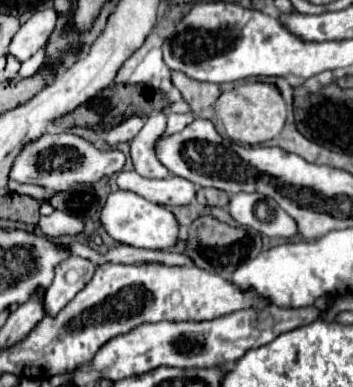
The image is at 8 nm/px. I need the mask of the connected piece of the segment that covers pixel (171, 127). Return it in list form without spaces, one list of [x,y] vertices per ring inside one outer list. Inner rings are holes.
[[[169,113],[167,115],[167,127],[165,127],[165,131],[163,131],[163,135],[157,139],[157,141],[161,141],[161,139],[165,139],[165,135],[173,135],[173,133],[177,133],[177,131],[181,131],[185,125],[189,125],[193,121],[193,113],[185,113],[185,115],[177,115],[177,113]]]

